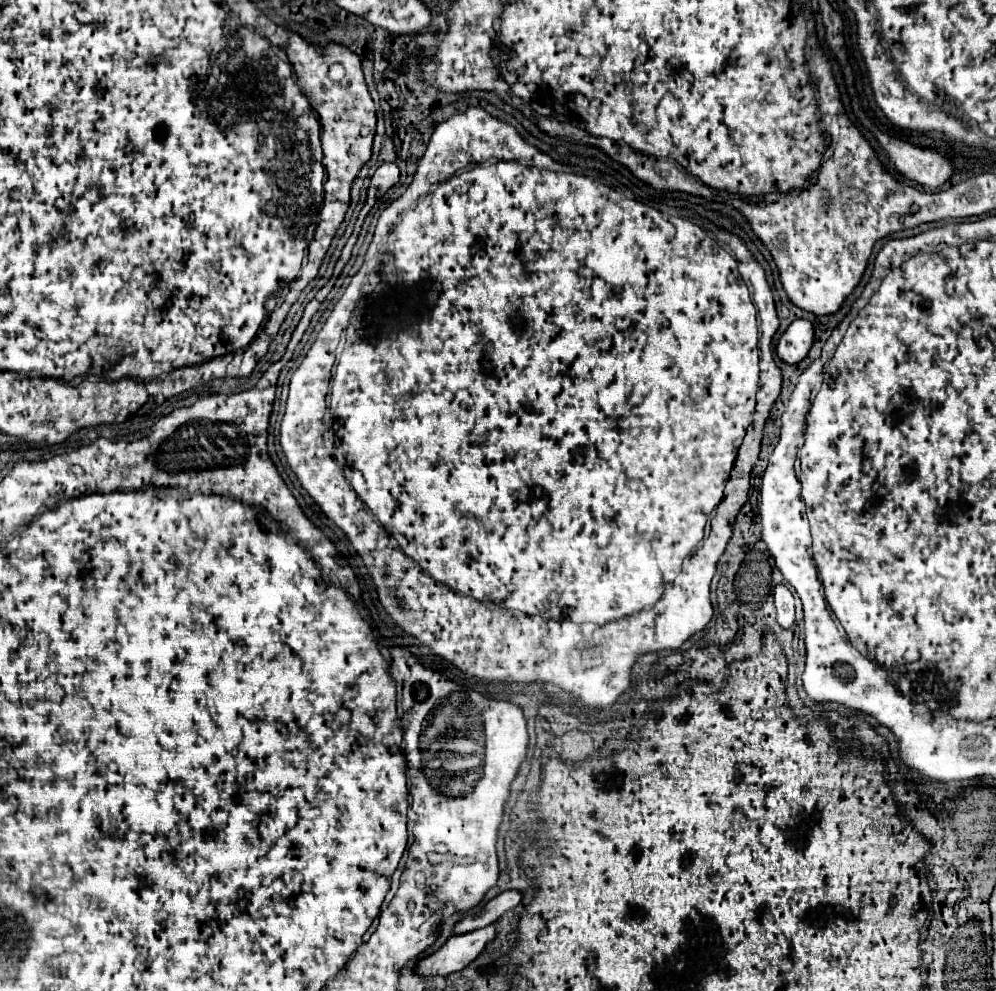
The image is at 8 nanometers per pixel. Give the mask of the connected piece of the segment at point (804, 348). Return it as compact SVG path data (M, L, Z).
M796 319L780 337L776 353L786 363L798 363L808 355L812 341L814 341L812 323L808 319Z

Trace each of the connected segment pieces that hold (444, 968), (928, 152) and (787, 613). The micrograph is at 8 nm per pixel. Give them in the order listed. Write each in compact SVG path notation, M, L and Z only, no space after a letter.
M494 925L470 931L466 935L452 935L436 953L424 957L416 965L416 971L420 975L448 975L460 971L466 965L470 965L494 939L496 939Z
M892 139L884 151L900 175L928 189L940 187L952 175L950 161L932 149L918 149L900 139Z
M778 585L774 589L774 599L776 599L776 611L778 611L778 623L782 629L792 629L794 627L794 597L788 591L788 587Z

